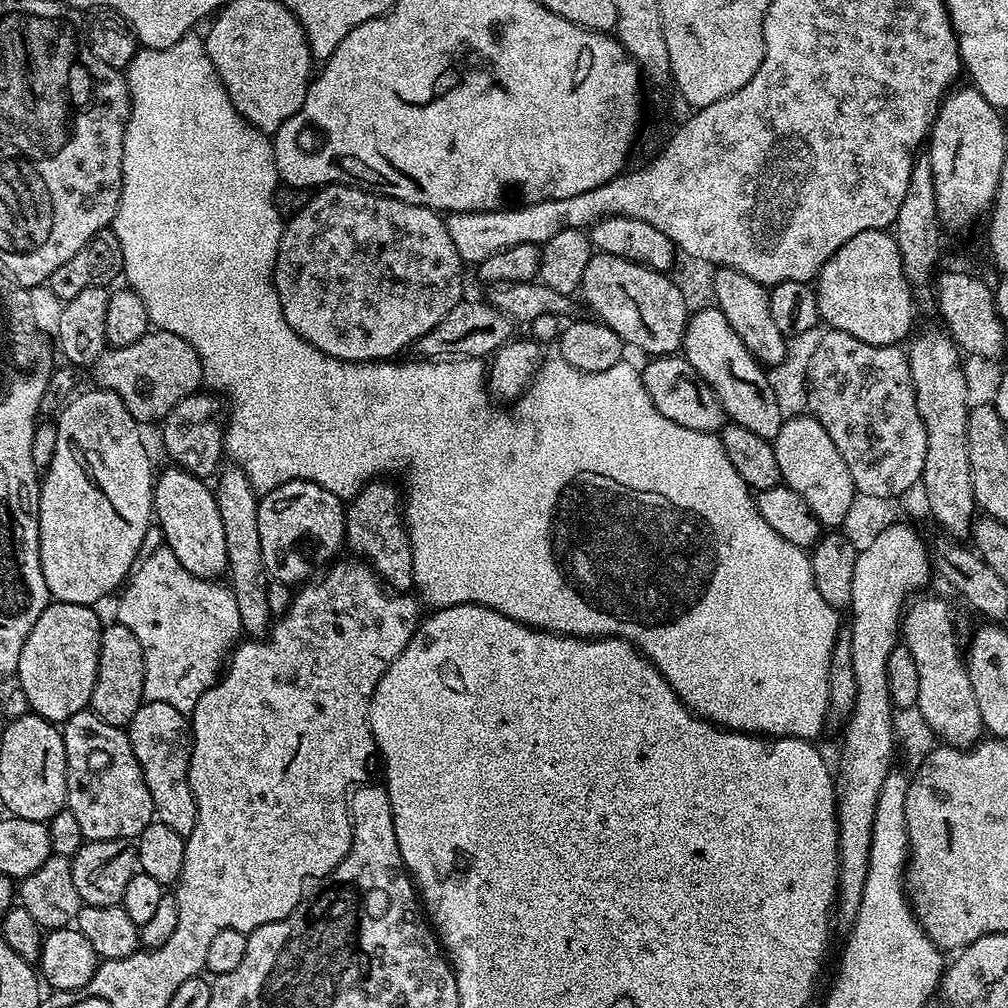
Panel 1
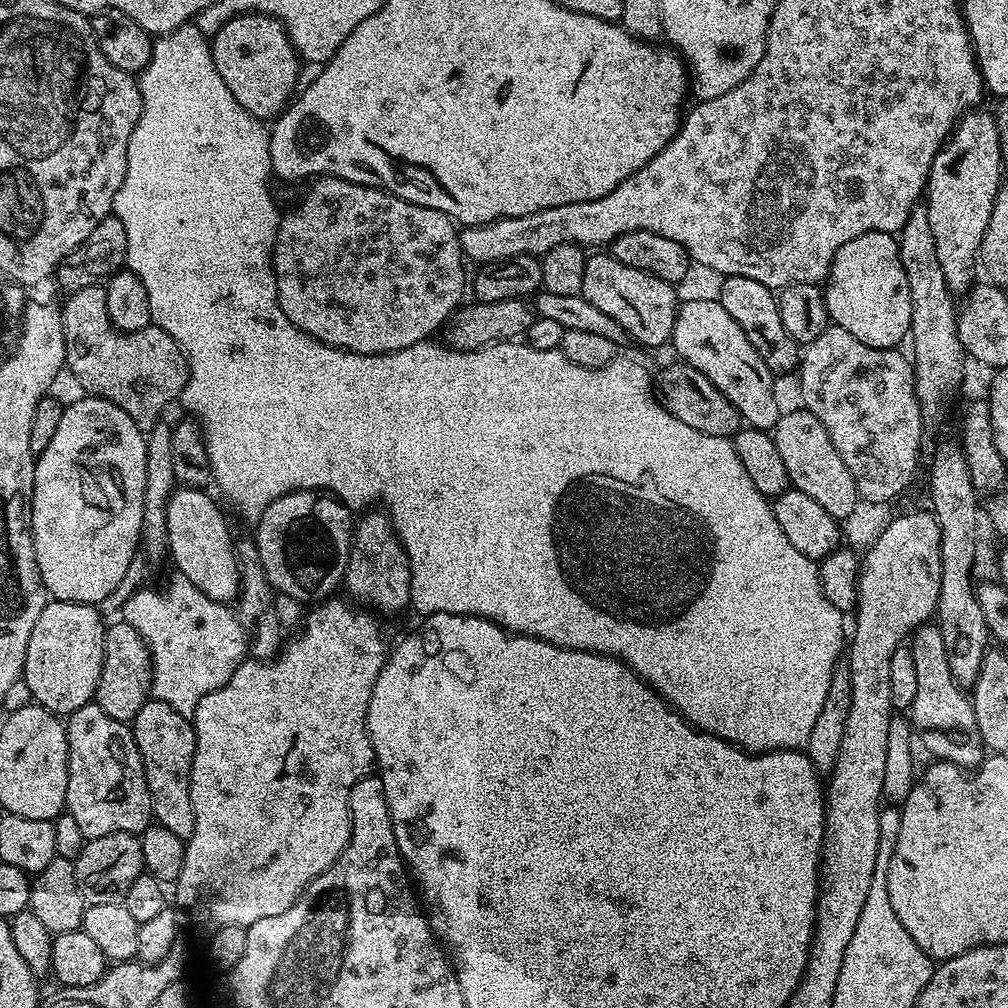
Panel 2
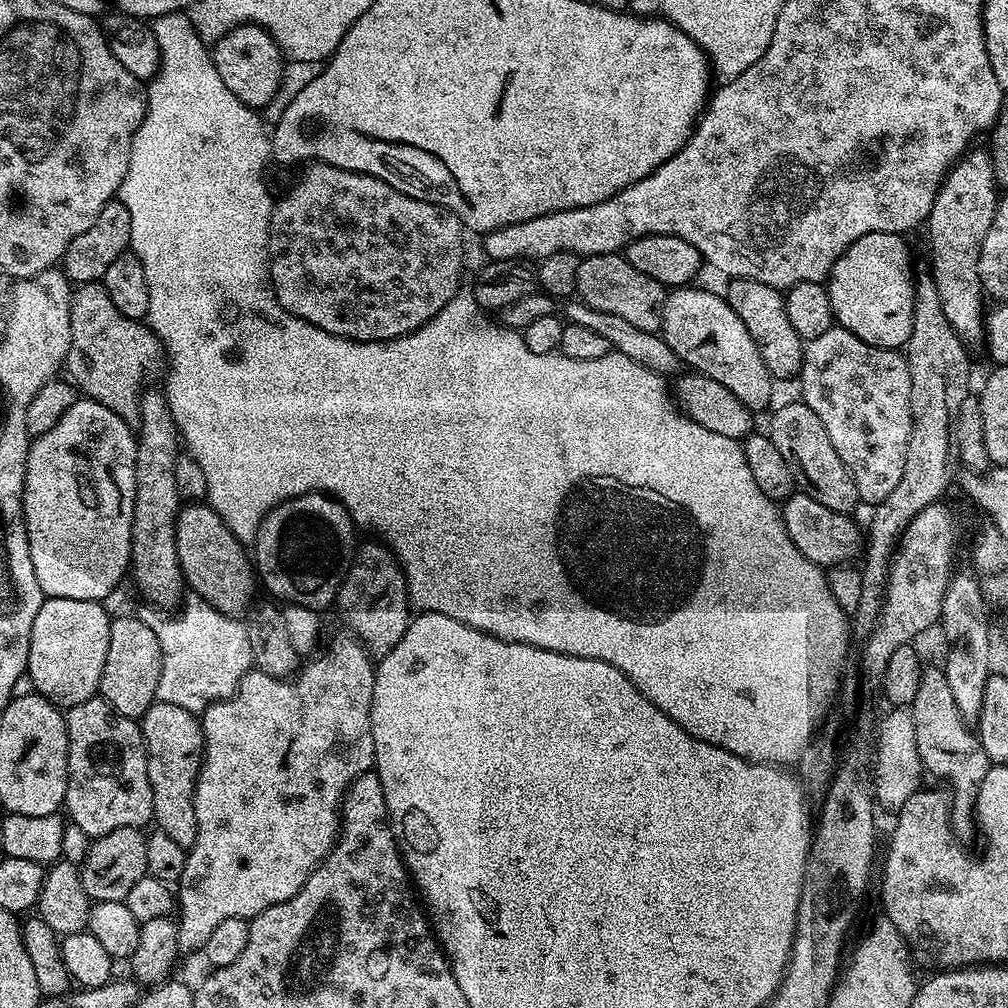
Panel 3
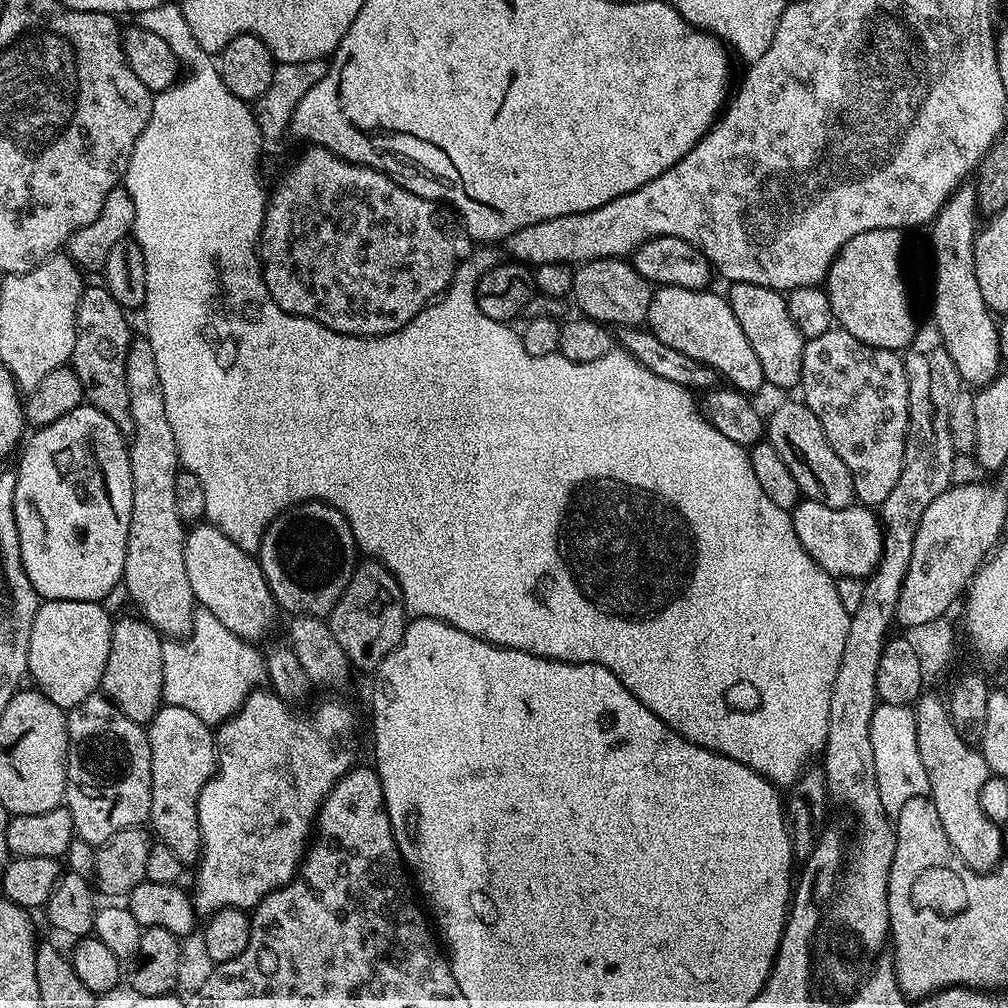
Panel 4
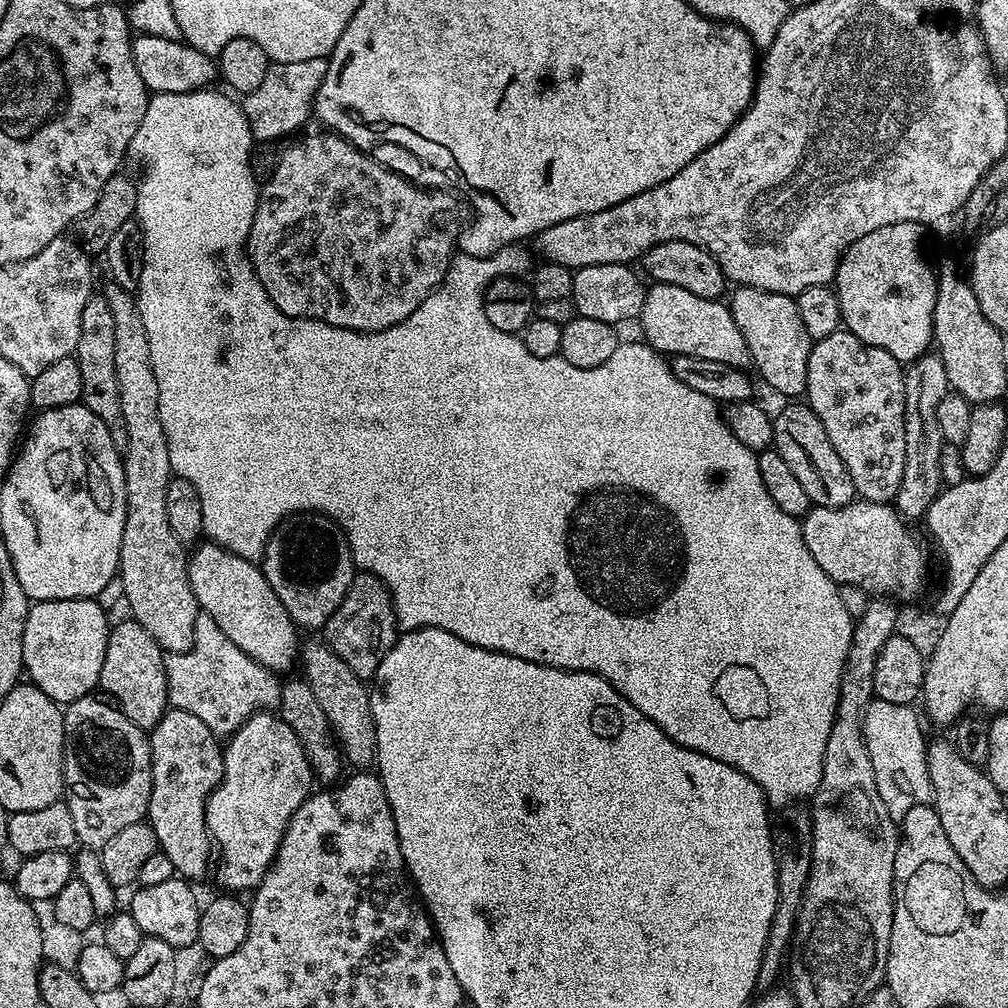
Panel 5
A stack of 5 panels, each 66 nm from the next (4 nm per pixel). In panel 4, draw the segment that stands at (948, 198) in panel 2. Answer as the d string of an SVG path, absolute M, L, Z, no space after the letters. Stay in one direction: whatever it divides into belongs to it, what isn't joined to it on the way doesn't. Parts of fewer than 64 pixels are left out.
M965 182L952 193L952 197L942 206L942 210L930 225L932 231L932 316L931 321L942 334L946 342L946 350L950 350L950 358L954 358L954 366L958 366L958 374L965 385L989 384L994 377L1001 375L1002 357L1000 355L1000 329L994 313L986 306L986 298L982 298L982 290L978 287L978 274L974 274L974 246L978 231L978 205L976 189Z

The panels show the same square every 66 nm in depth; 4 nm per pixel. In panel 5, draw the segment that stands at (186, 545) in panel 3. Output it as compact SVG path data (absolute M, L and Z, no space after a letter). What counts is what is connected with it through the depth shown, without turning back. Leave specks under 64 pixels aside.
M200 542L191 549L188 557L190 586L200 611L210 614L218 622L218 630L238 646L254 662L277 674L288 672L298 660L298 629L286 614L286 606L278 602L278 594L266 582L263 567L259 563L238 558L238 554L227 552L222 546L211 542Z

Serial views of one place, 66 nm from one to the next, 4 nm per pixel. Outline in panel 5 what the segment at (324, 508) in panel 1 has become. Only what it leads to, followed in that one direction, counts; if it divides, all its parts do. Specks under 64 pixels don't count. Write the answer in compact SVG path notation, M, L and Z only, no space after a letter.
M297 512L285 516L266 542L262 567L266 582L270 582L274 594L278 594L278 602L286 606L286 614L290 614L290 618L300 630L323 629L324 624L334 614L334 610L338 610L338 606L346 598L346 590L350 590L350 582L358 571L356 565L352 563L352 551L344 531L336 525L335 520L322 515L321 512Z

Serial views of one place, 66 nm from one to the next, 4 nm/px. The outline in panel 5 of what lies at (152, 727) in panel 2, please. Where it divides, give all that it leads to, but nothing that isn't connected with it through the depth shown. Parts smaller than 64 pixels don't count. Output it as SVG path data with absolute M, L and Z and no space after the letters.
M169 707L162 719L150 729L150 743L152 785L147 823L154 830L159 851L164 852L173 863L175 875L189 882L197 882L207 872L209 875L214 860L214 845L208 834L204 807L224 773L221 741L210 730L210 726L194 718L194 714Z

